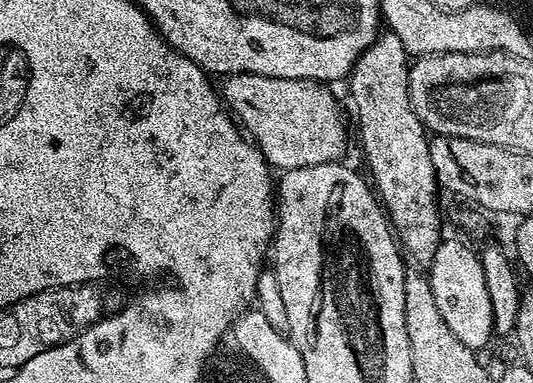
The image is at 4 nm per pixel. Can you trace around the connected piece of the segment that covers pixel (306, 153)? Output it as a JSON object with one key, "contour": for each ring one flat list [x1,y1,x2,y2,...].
{"contour":[[233,73,221,85,221,96,226,108,233,114,236,122,258,145,272,170,286,171,297,167,317,167,326,161,338,162,347,149,347,125,339,110,339,101,330,93,326,84,317,81,298,81,297,79,273,79,252,73]]}

